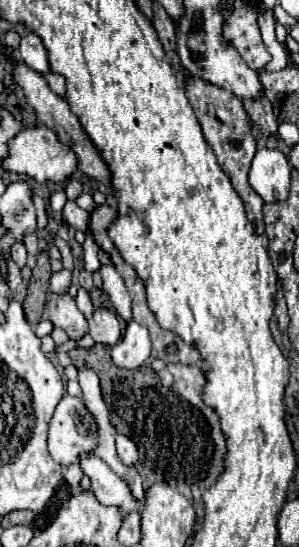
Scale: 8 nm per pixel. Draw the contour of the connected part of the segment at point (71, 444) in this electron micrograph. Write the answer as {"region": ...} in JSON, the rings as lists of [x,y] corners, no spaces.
{"region":[[[63,395],[49,425],[51,457],[67,467],[71,463],[79,463],[81,455],[93,453],[97,443],[97,421],[85,407],[83,399]]]}

